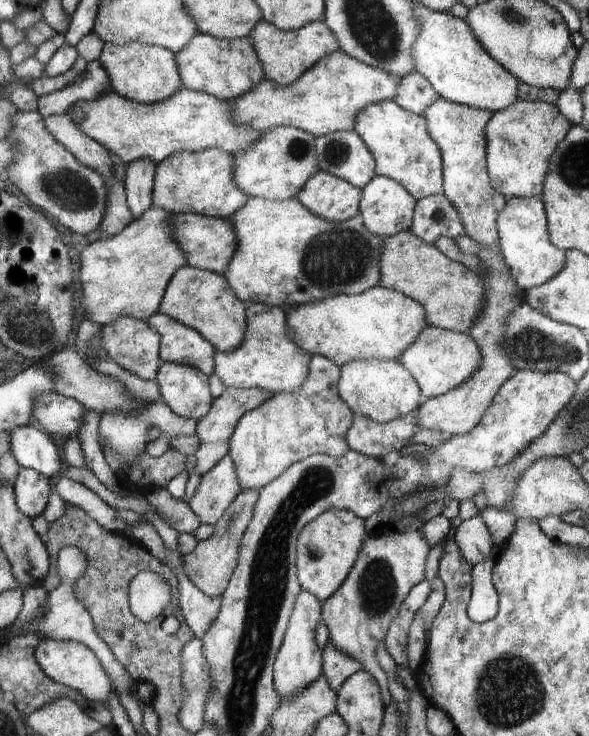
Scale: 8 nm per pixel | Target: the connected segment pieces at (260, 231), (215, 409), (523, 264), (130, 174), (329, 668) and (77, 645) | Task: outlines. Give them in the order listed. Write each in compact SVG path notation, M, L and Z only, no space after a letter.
M250 197L248 203L228 220L235 228L238 244L224 278L245 304L266 303L289 309L340 294L362 294L379 284L384 239L368 232L360 214L344 222L328 222L312 214L296 197L281 201Z
M228 387L224 389L224 392L215 399L208 415L197 421L196 435L200 440L200 448L194 454L196 456L196 466L194 466L196 474L206 475L211 468L218 466L228 456L231 450L231 438L235 434L235 427L238 426L239 420L247 412L264 404L272 396L274 396L274 392L262 390L262 388L237 389Z
M540 197L509 198L498 218L499 246L511 276L526 291L558 275L567 262L567 251L552 244L546 205Z
M144 158L126 163L124 170L124 186L126 202L134 219L140 218L152 207L152 188L157 172L156 162Z
M328 640L326 648L324 648L324 676L326 676L328 684L331 684L335 694L338 694L340 686L352 674L356 674L360 670L362 670L362 664L358 660L354 660L352 656L334 648L334 644Z
M45 638L42 640L42 644L36 648L36 660L40 662L40 666L44 668L44 672L50 678L60 682L60 684L66 684L66 686L70 686L70 688L74 688L78 692L82 692L90 702L106 702L110 692L113 691L98 654L90 646L86 646L82 642Z

